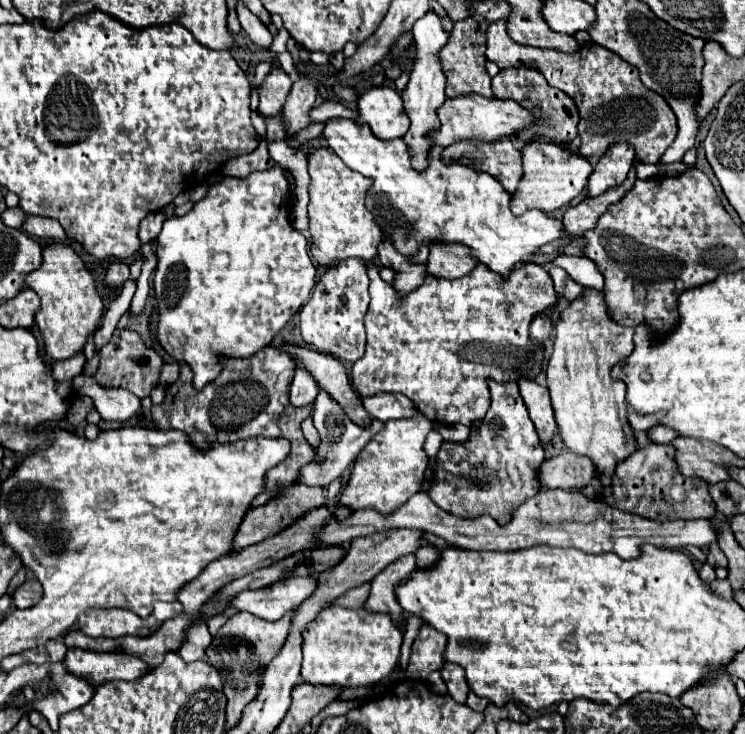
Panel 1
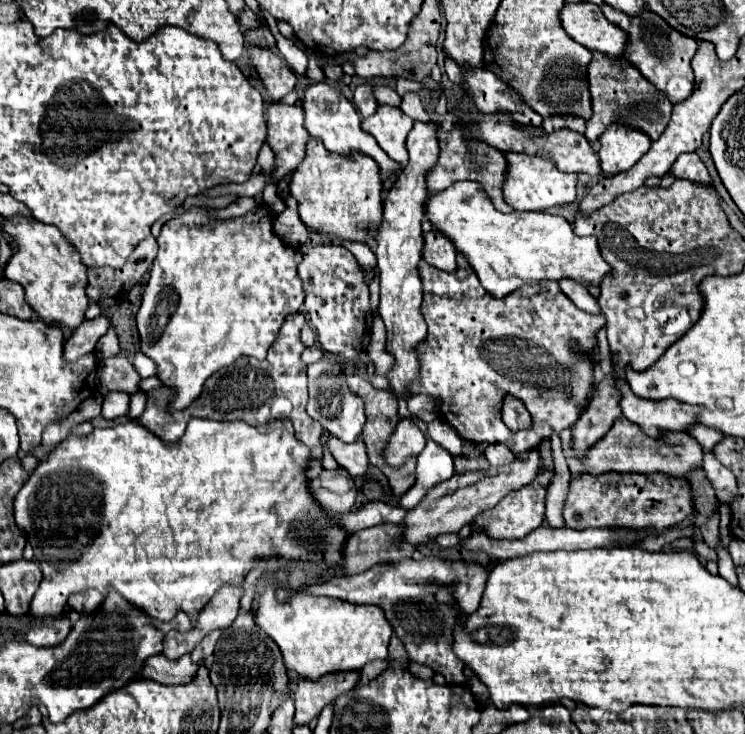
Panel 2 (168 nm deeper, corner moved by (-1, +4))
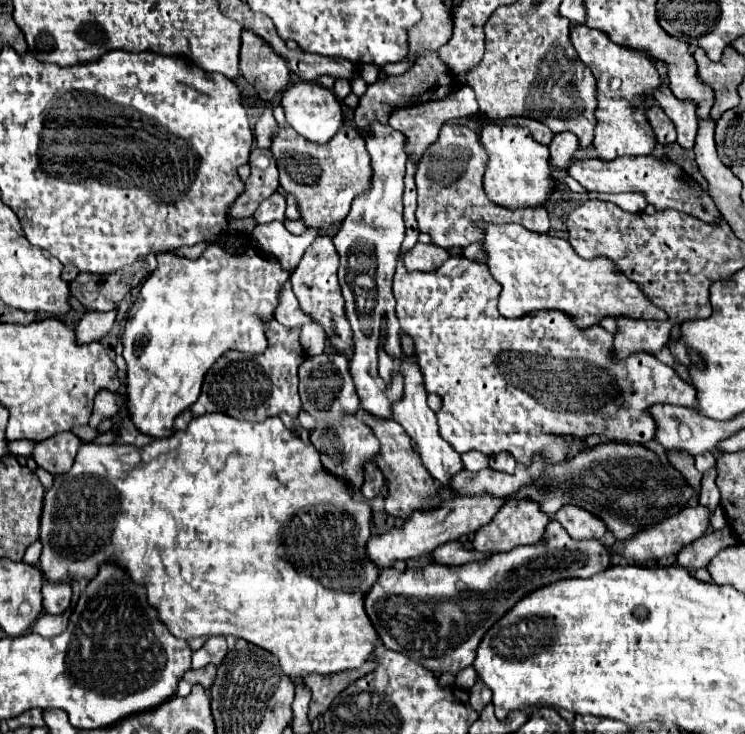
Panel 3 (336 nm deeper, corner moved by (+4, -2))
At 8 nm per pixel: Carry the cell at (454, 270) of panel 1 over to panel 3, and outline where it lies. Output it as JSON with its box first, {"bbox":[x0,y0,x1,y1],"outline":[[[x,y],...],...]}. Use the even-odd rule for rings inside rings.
{"bbox":[403,243,447,271],"outline":[[[417,243],[411,251],[403,255],[403,265],[407,271],[433,271],[435,267],[441,267],[443,259],[447,259],[447,251],[441,247],[435,247],[433,243]]]}

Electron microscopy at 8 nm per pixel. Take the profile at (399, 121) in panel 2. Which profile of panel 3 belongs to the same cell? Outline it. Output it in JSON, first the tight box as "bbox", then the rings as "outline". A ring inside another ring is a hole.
{"bbox":[333,123,407,419],"outline":[[[373,123],[373,135],[367,135],[367,151],[371,157],[371,187],[355,203],[347,219],[341,223],[333,243],[339,253],[339,283],[345,299],[345,315],[351,323],[355,347],[351,357],[351,377],[355,381],[361,409],[371,411],[371,415],[379,415],[379,419],[391,419],[391,403],[403,395],[403,379],[393,379],[391,383],[383,383],[379,379],[377,359],[379,359],[379,343],[391,351],[391,355],[401,353],[399,335],[401,327],[395,317],[395,297],[391,293],[391,283],[397,267],[397,257],[401,253],[401,243],[405,239],[405,223],[403,223],[403,177],[407,155],[403,151],[405,137],[395,131],[391,125]]]}

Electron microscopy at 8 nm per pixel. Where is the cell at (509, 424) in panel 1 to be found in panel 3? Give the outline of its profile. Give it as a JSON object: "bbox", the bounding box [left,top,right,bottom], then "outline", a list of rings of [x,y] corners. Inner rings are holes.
{"bbox":[473,499,549,553],"outline":[[[531,499],[507,501],[499,509],[495,519],[475,533],[473,547],[475,547],[475,551],[481,551],[481,553],[503,553],[503,551],[511,551],[513,547],[519,547],[519,545],[533,545],[545,533],[547,523],[549,523],[549,515],[545,515],[539,509],[539,505],[533,503]]]}

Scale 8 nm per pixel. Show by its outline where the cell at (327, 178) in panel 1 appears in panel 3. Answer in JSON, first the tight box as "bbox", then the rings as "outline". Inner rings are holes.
{"bbox":[271,123,371,227],"outline":[[[343,123],[343,127],[335,133],[335,139],[323,147],[303,139],[289,125],[279,125],[271,139],[271,153],[279,163],[279,183],[287,193],[293,193],[299,199],[301,219],[307,227],[341,223],[351,209],[351,201],[365,193],[371,185],[371,165],[363,135],[359,135],[359,129],[347,123]]]}

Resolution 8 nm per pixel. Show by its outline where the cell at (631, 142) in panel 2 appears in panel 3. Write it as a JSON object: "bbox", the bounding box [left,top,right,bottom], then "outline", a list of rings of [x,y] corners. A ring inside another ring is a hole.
{"bbox":[571,25,661,161],"outline":[[[577,25],[571,29],[571,43],[579,53],[579,59],[593,71],[597,79],[597,127],[593,147],[597,149],[599,159],[611,161],[625,155],[651,155],[657,139],[647,123],[647,107],[653,91],[661,87],[661,77],[655,65],[639,51],[617,47],[603,31],[589,29],[587,25]]]}

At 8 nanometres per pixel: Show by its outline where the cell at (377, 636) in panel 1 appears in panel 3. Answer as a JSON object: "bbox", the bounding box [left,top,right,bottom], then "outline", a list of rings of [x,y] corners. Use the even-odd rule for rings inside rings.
{"bbox":[41,413,379,679],"outline":[[[211,413],[211,415],[201,415],[201,417],[195,417],[191,419],[191,423],[187,425],[185,431],[175,431],[169,439],[157,439],[157,441],[151,441],[147,447],[131,447],[131,445],[93,445],[93,443],[83,443],[79,447],[79,453],[77,453],[77,459],[71,467],[71,471],[67,475],[59,475],[55,477],[53,481],[53,487],[45,493],[45,503],[43,503],[43,515],[41,515],[41,543],[43,543],[43,553],[41,553],[41,571],[45,575],[45,579],[49,581],[71,581],[71,579],[77,579],[81,581],[81,585],[87,583],[87,579],[93,579],[97,575],[97,567],[107,561],[107,559],[115,559],[117,563],[121,563],[127,573],[131,575],[131,579],[135,583],[143,583],[147,587],[147,599],[153,607],[157,607],[159,611],[159,617],[161,621],[169,627],[169,631],[179,637],[179,639],[191,639],[191,637],[213,637],[213,635],[233,635],[237,639],[245,639],[247,643],[253,643],[269,653],[273,653],[279,663],[281,663],[281,669],[285,675],[289,675],[291,679],[299,679],[299,677],[305,677],[309,673],[321,673],[321,675],[331,675],[331,673],[339,673],[339,671],[347,671],[347,669],[357,669],[361,667],[367,659],[371,659],[373,655],[373,641],[377,639],[377,633],[375,633],[375,627],[373,623],[369,621],[367,613],[365,613],[365,607],[363,607],[363,595],[367,595],[367,591],[373,587],[373,583],[377,581],[379,577],[379,567],[367,557],[367,551],[365,551],[365,545],[371,537],[371,507],[367,501],[355,501],[353,499],[353,489],[349,487],[349,483],[345,479],[339,479],[337,475],[331,475],[323,465],[321,465],[321,459],[319,459],[319,451],[315,451],[313,445],[309,443],[303,443],[299,439],[299,435],[295,435],[291,429],[287,429],[283,425],[281,419],[277,417],[271,417],[263,423],[251,423],[251,421],[237,421],[237,419],[231,419],[223,413]]]}

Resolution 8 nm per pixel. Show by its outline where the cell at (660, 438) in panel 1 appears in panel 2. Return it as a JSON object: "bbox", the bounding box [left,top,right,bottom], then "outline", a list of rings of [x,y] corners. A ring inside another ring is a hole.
{"bbox":[688,423,724,451],"outline":[[[696,423],[696,427],[690,425],[690,427],[688,427],[688,433],[692,433],[706,451],[710,451],[710,449],[724,437],[720,431],[710,429],[710,427],[704,427],[704,425],[700,425],[700,423]]]}

